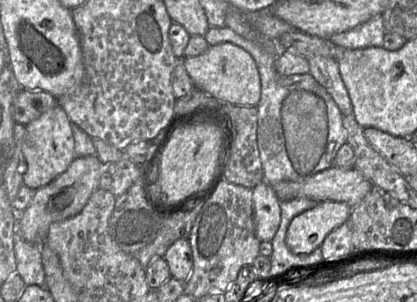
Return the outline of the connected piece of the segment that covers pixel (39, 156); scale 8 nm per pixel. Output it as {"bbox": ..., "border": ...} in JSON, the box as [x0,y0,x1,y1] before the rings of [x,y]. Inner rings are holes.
{"bbox":[22,105,75,190],"border":[[[60,105],[27,124],[22,144],[22,152],[26,160],[23,184],[37,190],[55,180],[75,159],[74,145],[72,122]]]}

